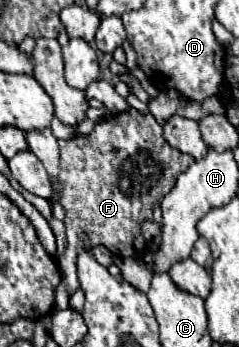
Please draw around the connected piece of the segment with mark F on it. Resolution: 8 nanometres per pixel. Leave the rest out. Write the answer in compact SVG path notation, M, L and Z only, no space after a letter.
M131 109L131 111L127 111L127 113L119 113L119 115L109 115L109 117L105 117L105 119L101 119L101 121L95 125L95 129L93 129L89 135L77 133L73 139L67 139L67 141L61 139L61 141L59 141L59 147L61 147L61 205L63 205L65 213L67 213L67 217L65 217L65 227L67 227L67 249L65 249L63 257L57 259L57 261L59 261L59 269L61 269L61 283L59 283L57 291L55 291L55 305L57 305L57 309L67 309L67 307L69 307L69 297L79 289L78 268L76 263L79 253L85 249L87 239L89 239L89 245L103 245L103 247L107 247L107 249L109 249L113 255L117 255L117 257L141 257L141 255L143 255L143 249L145 249L145 241L143 241L143 235L141 235L141 219L145 219L145 215L151 215L149 209L153 207L153 203L161 203L163 195L169 193L169 191L173 189L173 183L175 183L177 175L188 169L195 160L190 155L179 153L179 151L171 149L169 143L165 143L163 127L161 127L157 121L153 121L153 115L141 115L141 113L135 111L135 109Z

